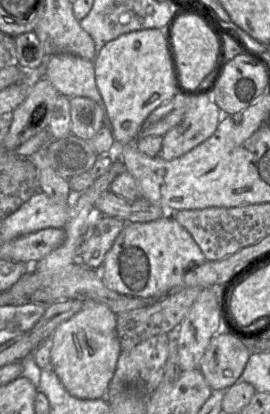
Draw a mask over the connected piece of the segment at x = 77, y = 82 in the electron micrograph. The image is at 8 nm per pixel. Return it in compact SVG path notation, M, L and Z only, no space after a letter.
M59 53L48 57L45 78L67 97L87 97L98 103L104 111L104 126L112 129L103 99L95 80L92 61L70 53Z

